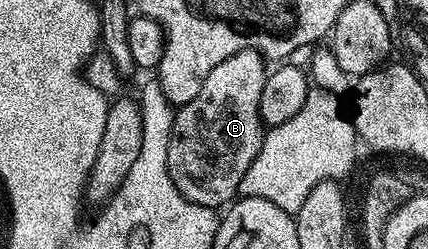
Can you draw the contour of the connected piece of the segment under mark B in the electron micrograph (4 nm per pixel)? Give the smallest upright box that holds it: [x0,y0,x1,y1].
[167,49,268,210]

